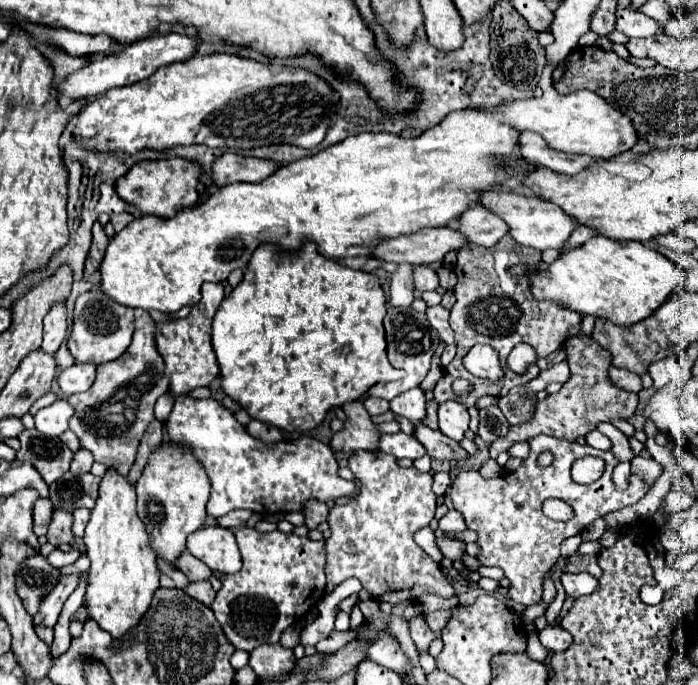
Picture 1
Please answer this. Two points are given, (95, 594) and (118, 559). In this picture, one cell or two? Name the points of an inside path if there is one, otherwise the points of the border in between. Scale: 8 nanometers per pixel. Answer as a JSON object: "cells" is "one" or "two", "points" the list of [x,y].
{"cells":"one","points":[[105,577]]}

